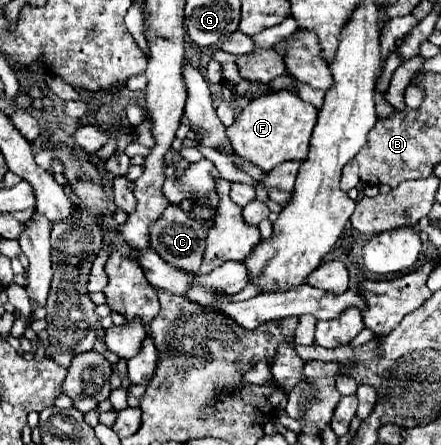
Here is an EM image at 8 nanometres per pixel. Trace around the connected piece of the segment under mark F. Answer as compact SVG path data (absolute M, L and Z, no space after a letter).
M275 91L269 95L255 97L235 119L231 127L227 127L229 139L233 141L233 149L237 155L245 157L253 165L263 171L271 171L273 167L297 159L303 161L309 153L311 133L317 121L317 109L305 103L297 93L291 91Z

